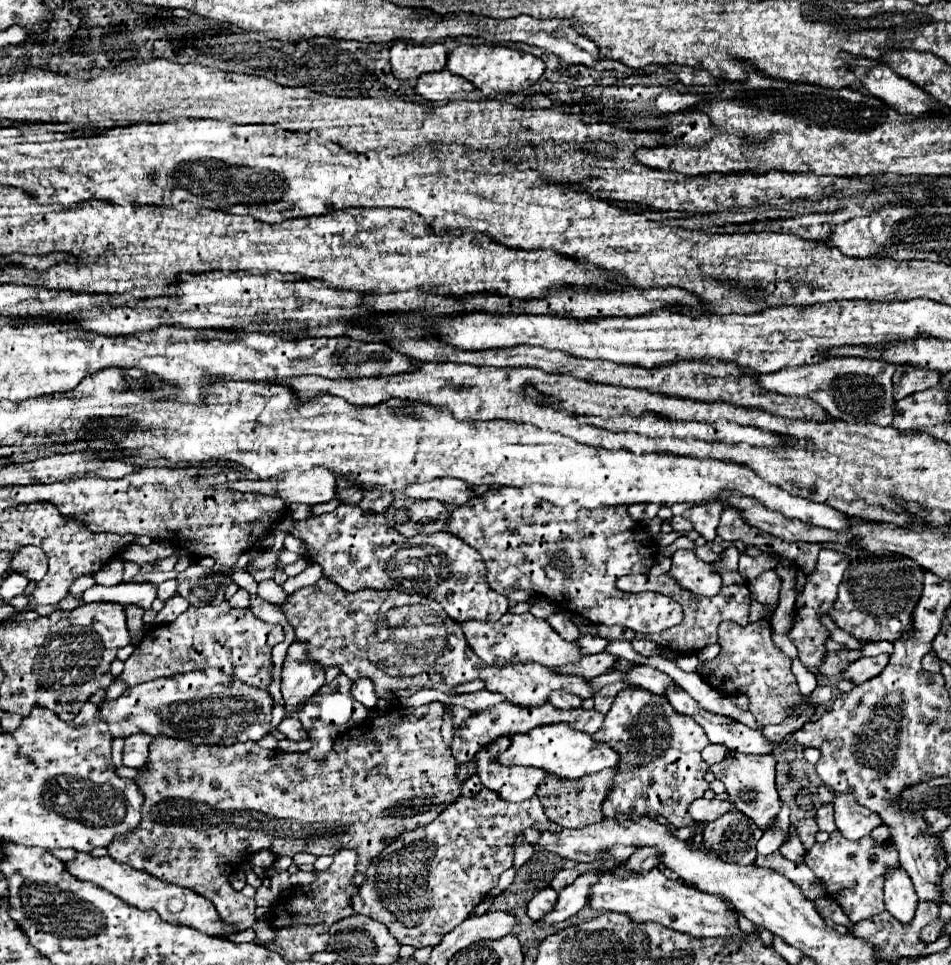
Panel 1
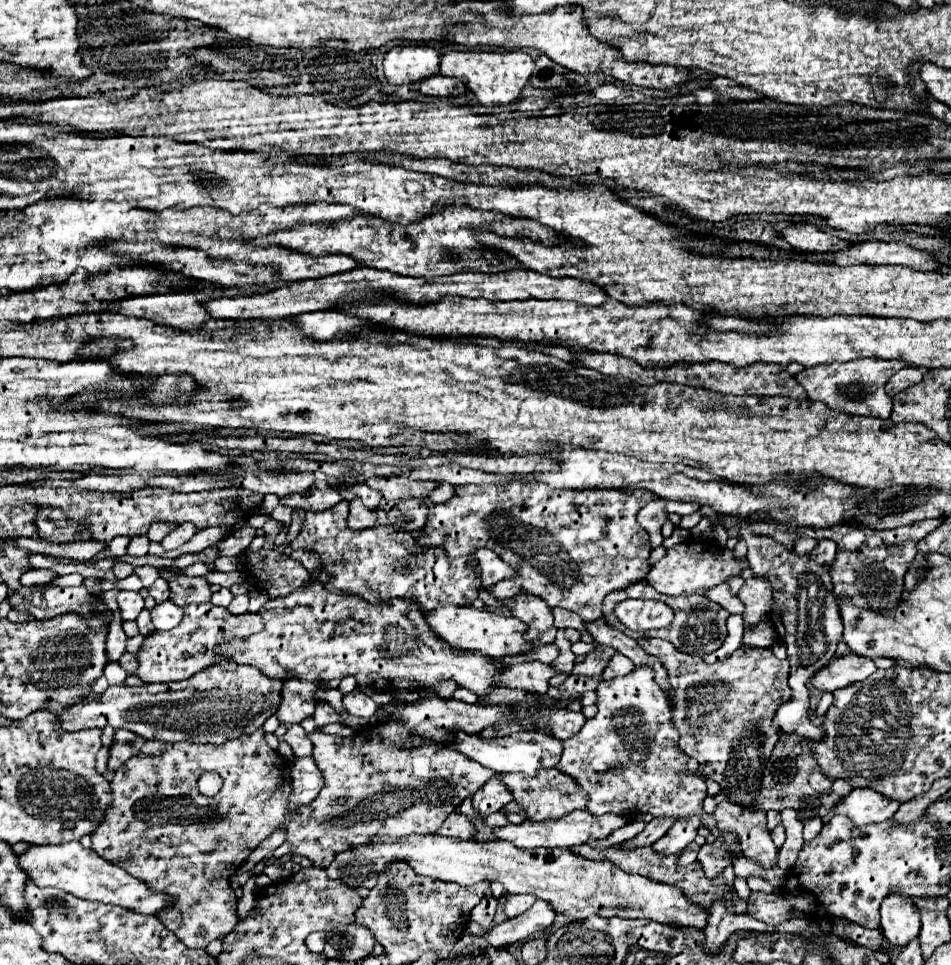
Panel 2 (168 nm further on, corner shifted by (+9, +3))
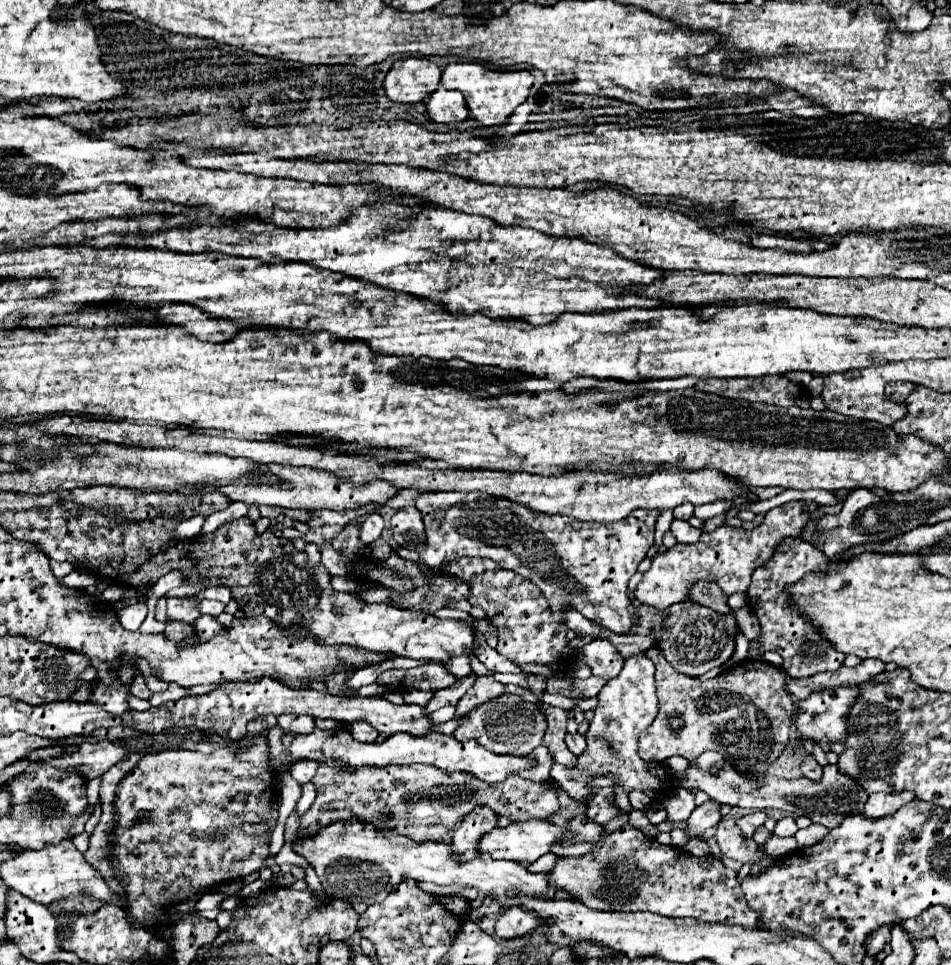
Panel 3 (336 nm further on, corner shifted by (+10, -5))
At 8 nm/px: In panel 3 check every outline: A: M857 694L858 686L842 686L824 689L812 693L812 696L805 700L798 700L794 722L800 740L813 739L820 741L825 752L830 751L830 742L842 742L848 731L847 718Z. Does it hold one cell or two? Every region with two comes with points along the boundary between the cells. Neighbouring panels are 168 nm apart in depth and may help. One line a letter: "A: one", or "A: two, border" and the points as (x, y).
A: one

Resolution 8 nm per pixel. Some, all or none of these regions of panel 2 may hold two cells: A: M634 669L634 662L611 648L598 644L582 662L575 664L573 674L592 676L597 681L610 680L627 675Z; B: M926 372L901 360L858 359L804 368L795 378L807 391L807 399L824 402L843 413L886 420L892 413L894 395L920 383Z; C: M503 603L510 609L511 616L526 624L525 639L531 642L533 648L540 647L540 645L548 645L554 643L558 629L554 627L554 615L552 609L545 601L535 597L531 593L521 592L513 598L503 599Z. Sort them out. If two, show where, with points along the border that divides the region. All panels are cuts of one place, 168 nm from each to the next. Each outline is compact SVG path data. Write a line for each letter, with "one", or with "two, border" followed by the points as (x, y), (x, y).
A: two, border (616, 652), (607, 661), (601, 673), (602, 680)
B: two, border (916, 368), (900, 368), (887, 379), (884, 390), (892, 398)
C: one

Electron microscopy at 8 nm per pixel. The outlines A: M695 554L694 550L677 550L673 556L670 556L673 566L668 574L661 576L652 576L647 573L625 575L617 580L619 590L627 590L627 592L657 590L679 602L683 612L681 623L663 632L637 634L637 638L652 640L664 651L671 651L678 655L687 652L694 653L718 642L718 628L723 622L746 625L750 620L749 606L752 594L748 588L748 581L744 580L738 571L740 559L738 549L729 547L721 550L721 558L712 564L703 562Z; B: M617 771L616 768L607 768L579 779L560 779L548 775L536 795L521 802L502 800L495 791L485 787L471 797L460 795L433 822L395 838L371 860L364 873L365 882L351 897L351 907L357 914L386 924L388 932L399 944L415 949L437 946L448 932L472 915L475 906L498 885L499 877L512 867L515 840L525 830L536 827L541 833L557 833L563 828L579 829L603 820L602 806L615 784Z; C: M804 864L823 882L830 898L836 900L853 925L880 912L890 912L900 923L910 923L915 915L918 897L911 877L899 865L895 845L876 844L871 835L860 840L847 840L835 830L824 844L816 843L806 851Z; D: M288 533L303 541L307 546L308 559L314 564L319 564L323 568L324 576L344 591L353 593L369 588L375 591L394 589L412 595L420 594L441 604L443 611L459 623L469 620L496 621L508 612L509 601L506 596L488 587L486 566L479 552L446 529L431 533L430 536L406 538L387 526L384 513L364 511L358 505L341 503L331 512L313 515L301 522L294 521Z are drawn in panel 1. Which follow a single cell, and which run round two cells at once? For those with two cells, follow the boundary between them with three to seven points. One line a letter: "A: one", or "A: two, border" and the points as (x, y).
A: two, border (712, 564), (721, 579), (721, 585), (716, 593), (709, 596), (687, 590), (668, 574)
B: two, border (536, 794), (543, 806), (544, 813), (562, 828)
C: two, border (899, 867), (891, 867), (883, 875), (884, 910)
D: one

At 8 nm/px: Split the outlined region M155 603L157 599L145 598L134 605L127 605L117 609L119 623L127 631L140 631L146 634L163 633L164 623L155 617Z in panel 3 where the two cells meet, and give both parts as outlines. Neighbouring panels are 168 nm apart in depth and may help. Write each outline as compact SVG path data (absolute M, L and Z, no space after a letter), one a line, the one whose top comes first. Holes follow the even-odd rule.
M144 599L147 606L147 616L145 617L145 620L139 627L139 631L141 633L146 634L158 634L163 633L163 630L165 629L164 623L161 621L157 621L155 617L155 603L157 603L157 599Z
M140 600L134 605L127 605L117 609L119 623L127 631L138 631L139 627L147 616L147 606L145 600Z

